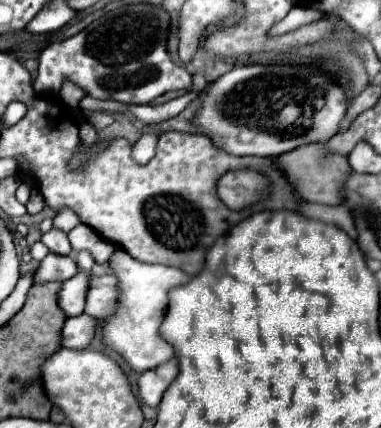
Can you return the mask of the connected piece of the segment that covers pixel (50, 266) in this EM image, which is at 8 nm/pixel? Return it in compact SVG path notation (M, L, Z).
M48 253L44 261L40 261L38 269L34 271L34 283L44 281L66 281L78 273L78 267L72 257L60 257L54 253Z

